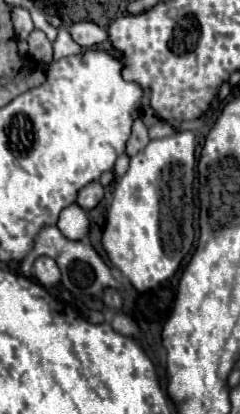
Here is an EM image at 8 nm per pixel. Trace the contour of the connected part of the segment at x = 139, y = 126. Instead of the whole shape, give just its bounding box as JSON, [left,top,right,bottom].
[127,117,149,155]

